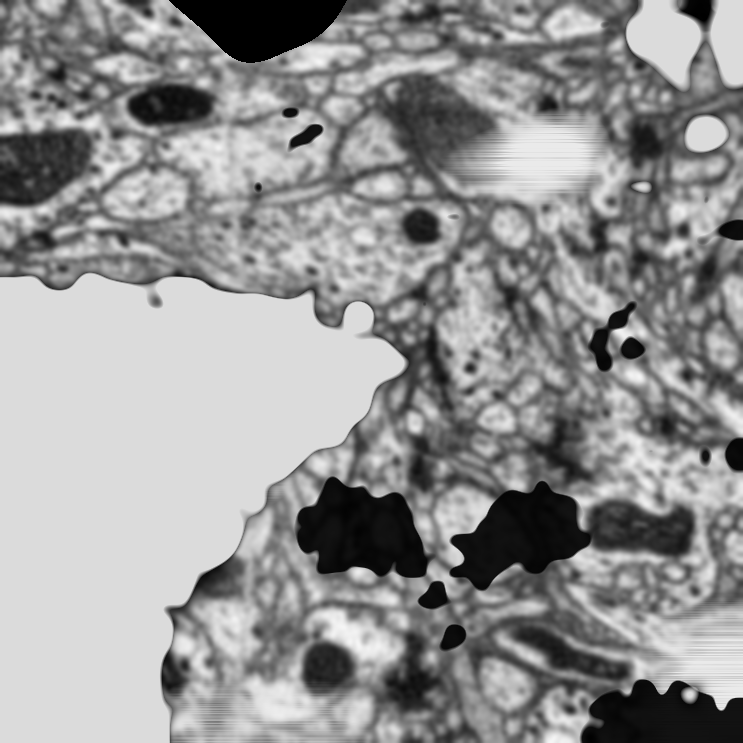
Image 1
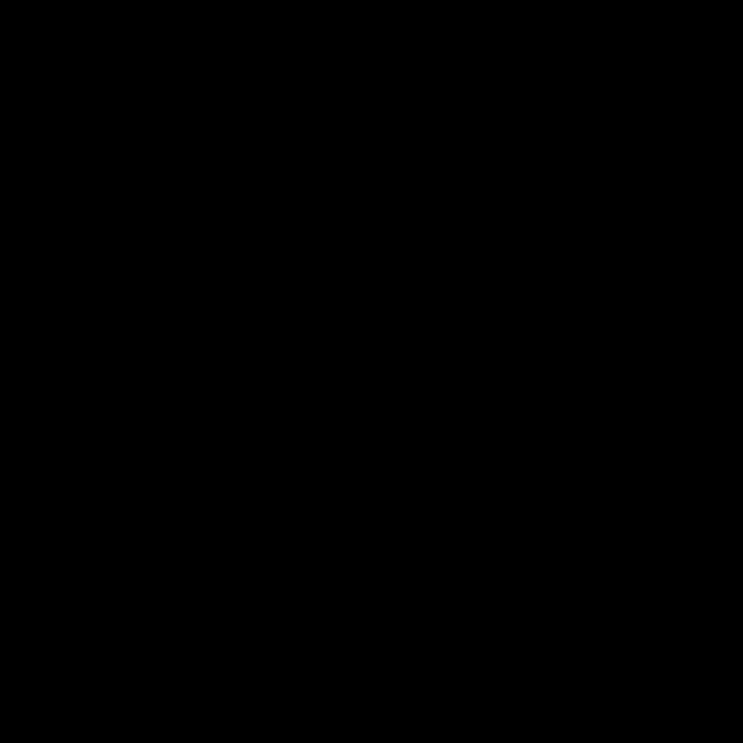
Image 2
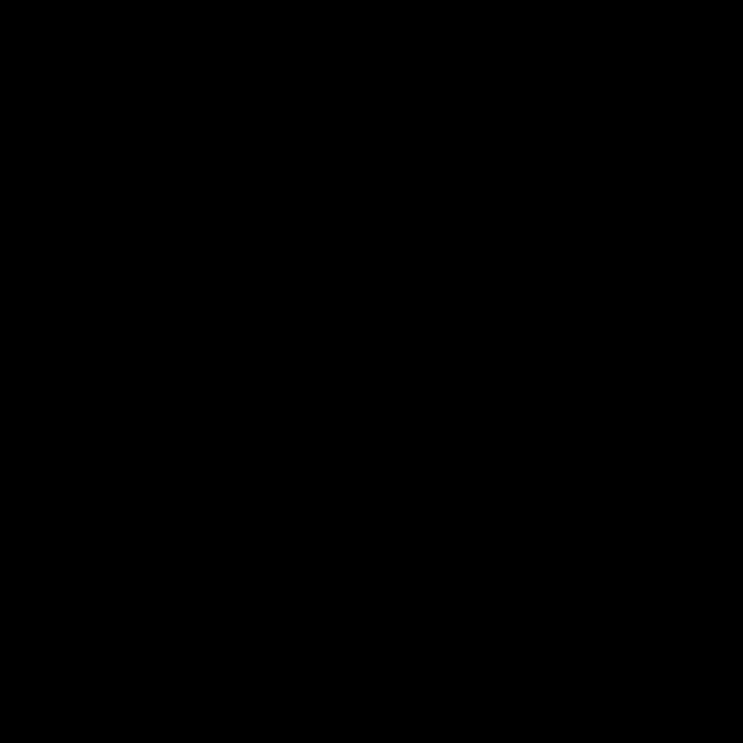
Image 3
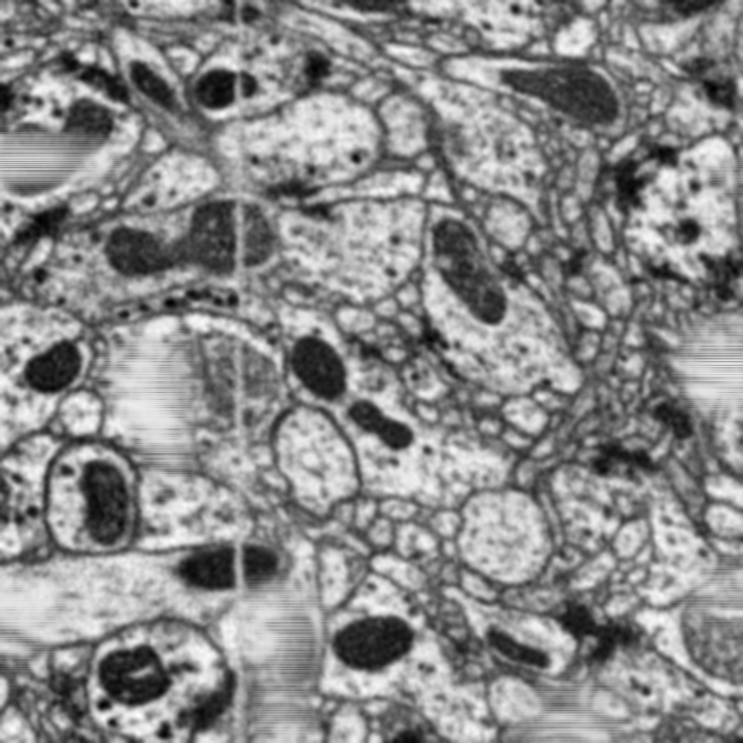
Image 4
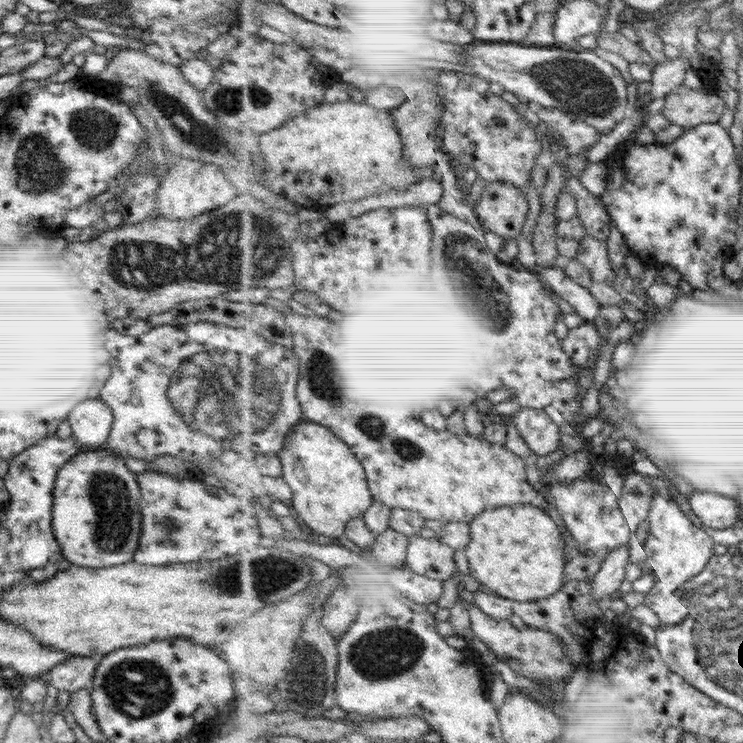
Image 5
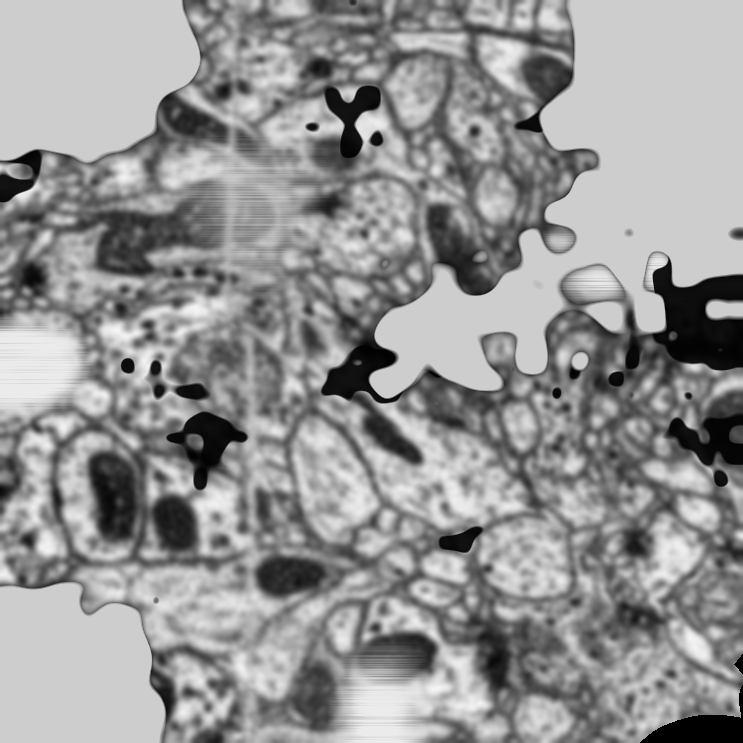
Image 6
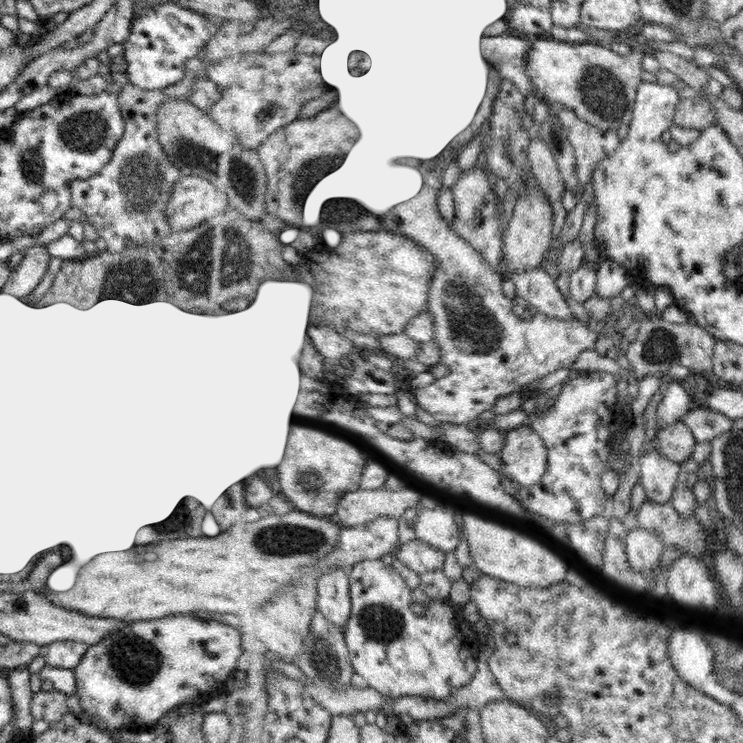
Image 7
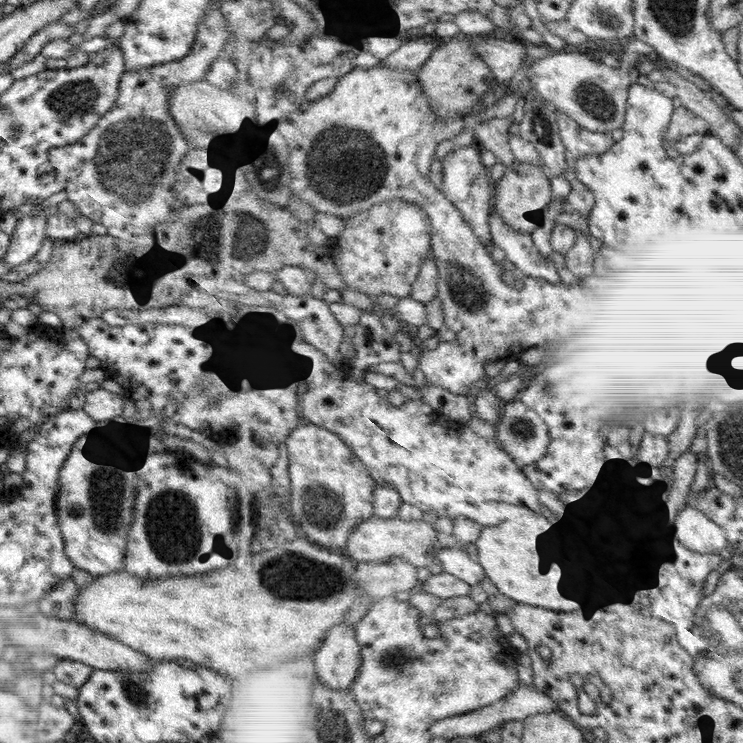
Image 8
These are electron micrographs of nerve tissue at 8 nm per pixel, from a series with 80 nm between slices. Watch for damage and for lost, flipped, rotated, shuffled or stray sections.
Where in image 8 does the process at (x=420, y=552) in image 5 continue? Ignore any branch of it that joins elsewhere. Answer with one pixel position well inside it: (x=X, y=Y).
(x=454, y=560)

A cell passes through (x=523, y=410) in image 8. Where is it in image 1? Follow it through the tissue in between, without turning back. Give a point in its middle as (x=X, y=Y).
(x=496, y=419)

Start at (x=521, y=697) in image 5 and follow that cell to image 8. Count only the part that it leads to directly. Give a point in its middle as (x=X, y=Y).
(x=553, y=741)

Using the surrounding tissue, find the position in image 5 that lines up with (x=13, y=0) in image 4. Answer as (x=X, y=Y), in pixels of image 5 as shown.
(x=20, y=11)

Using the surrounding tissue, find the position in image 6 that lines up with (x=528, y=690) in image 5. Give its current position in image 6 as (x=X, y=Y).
(x=540, y=679)

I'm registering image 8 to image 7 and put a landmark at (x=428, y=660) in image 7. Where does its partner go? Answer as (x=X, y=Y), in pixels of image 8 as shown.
(x=457, y=677)

